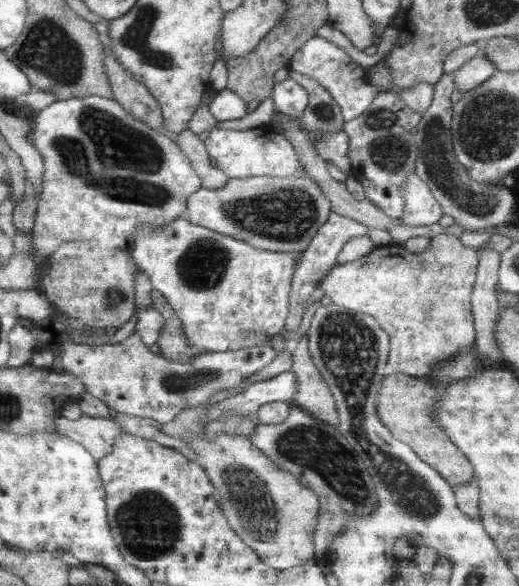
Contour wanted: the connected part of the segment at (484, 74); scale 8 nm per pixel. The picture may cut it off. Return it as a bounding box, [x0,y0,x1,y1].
[453,53,496,94]

